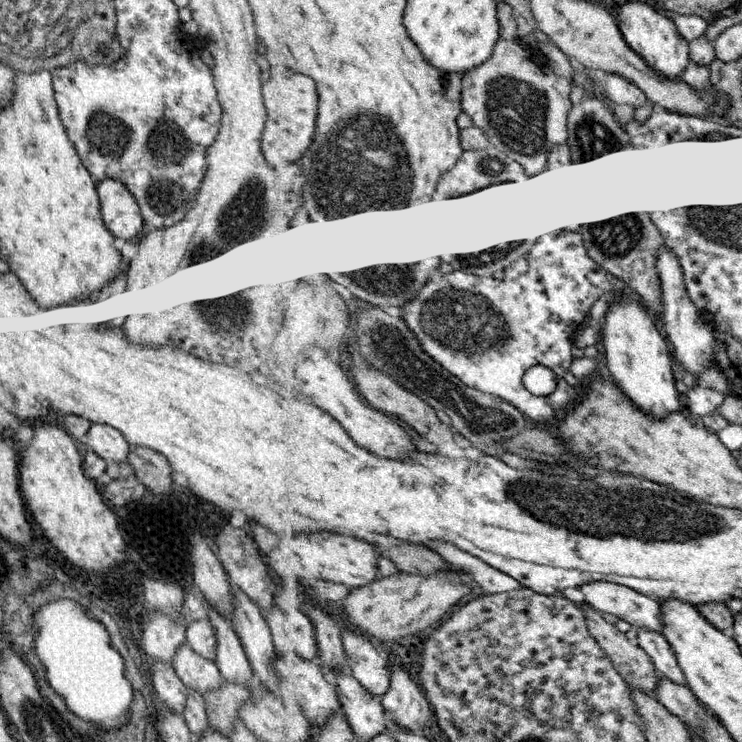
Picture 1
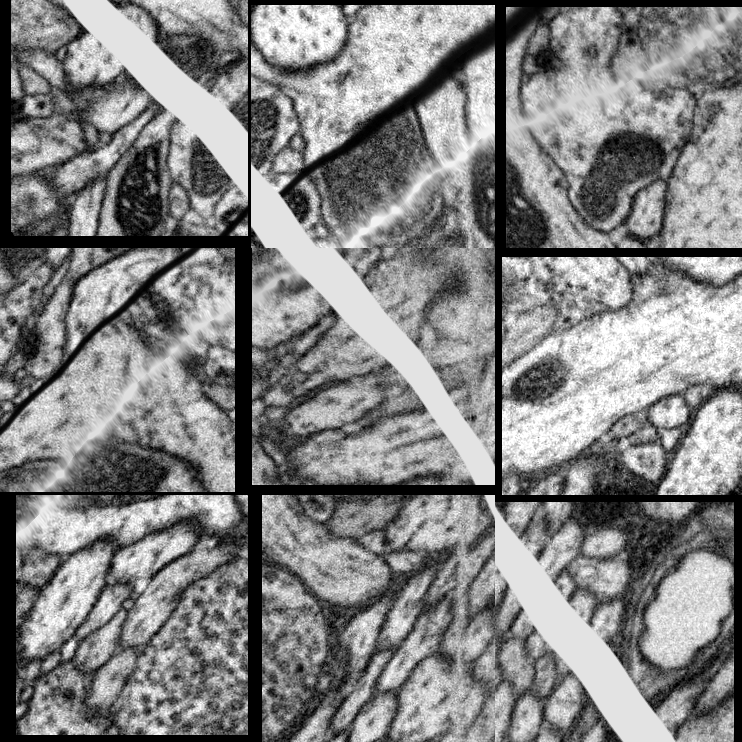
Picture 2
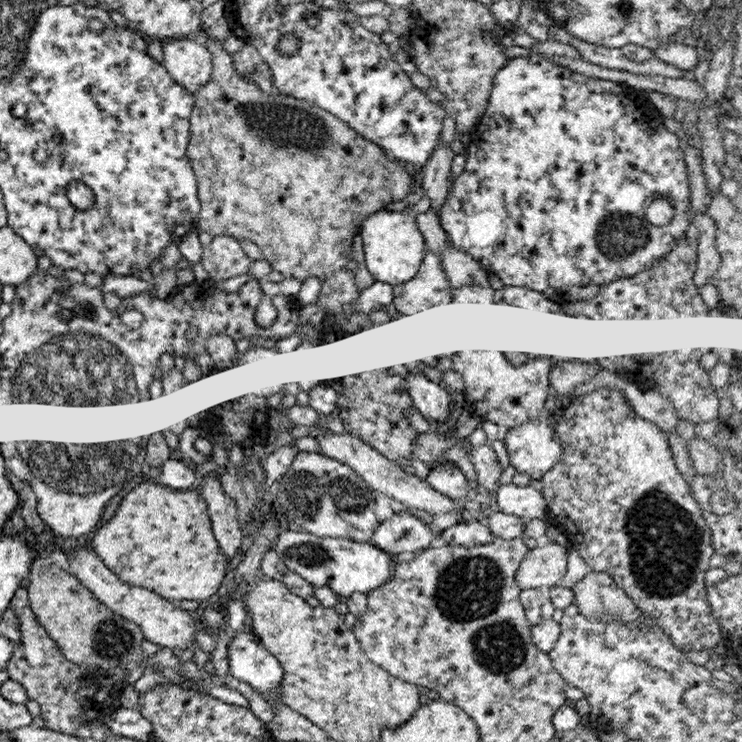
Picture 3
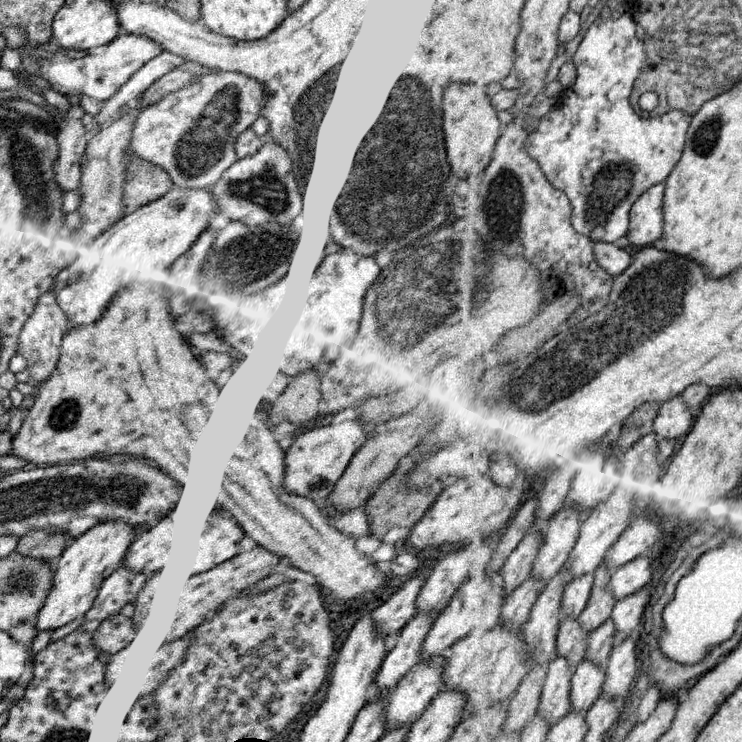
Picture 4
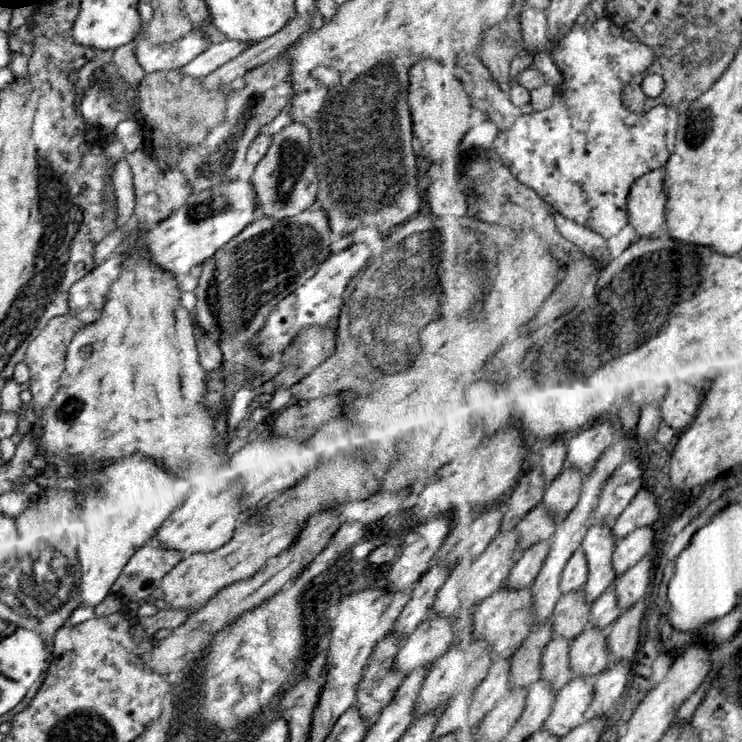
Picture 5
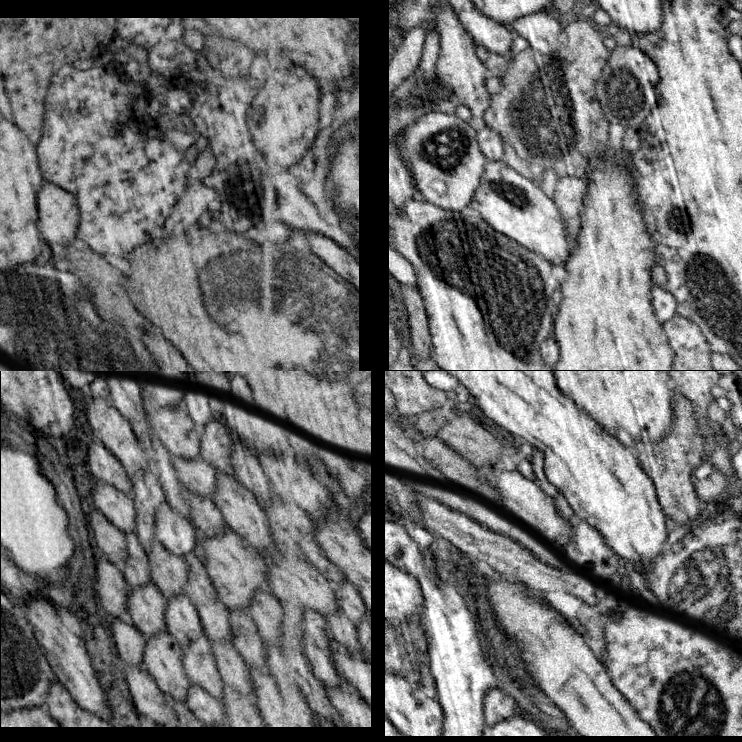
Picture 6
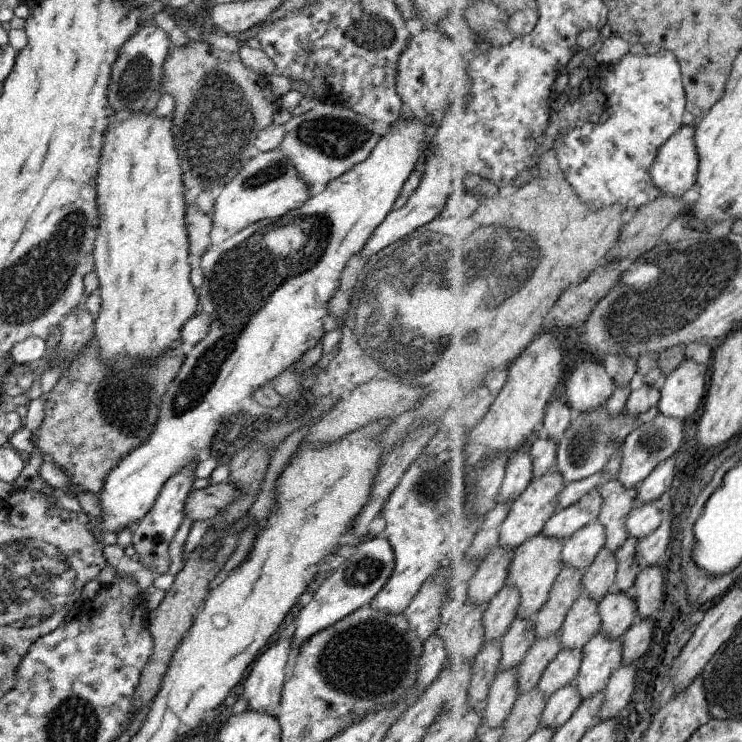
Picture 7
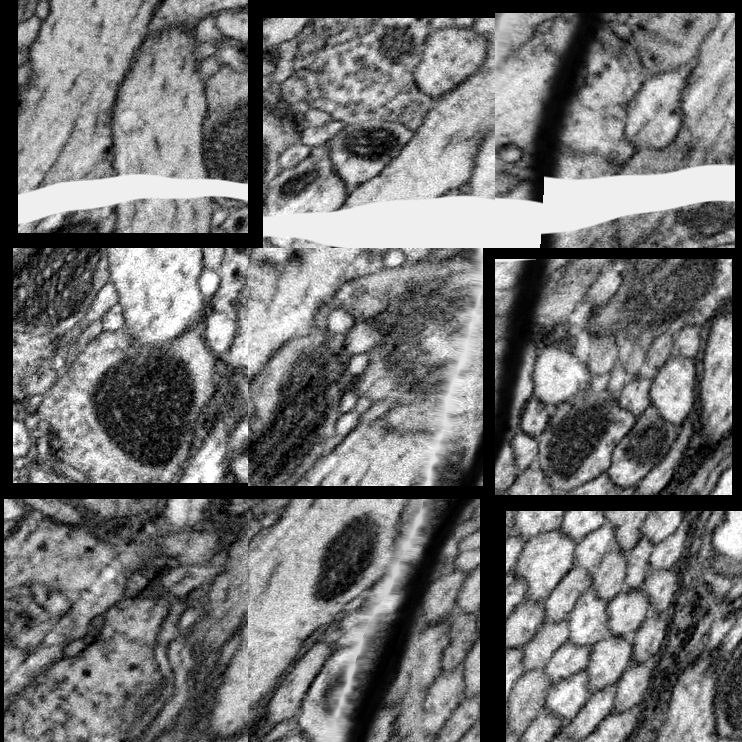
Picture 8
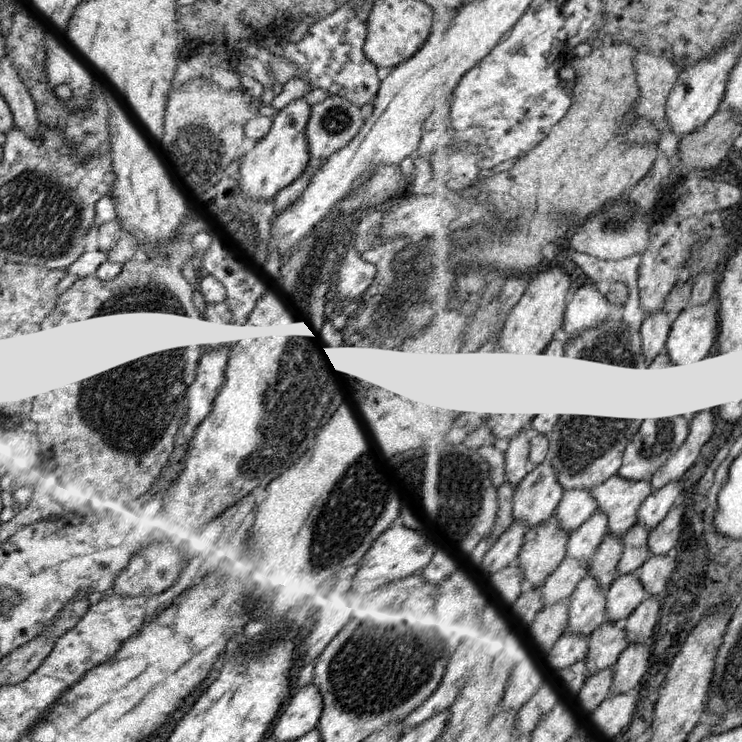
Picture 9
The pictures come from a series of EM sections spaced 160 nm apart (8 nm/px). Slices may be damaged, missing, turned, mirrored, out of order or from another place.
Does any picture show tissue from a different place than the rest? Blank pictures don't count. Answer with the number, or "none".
3

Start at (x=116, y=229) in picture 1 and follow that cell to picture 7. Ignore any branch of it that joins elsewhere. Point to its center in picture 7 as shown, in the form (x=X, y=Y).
(x=676, y=171)

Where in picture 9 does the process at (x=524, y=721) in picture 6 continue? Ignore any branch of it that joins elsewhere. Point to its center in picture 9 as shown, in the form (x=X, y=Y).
(x=299, y=717)

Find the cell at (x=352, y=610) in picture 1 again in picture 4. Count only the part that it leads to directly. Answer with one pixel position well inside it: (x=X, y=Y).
(x=134, y=378)

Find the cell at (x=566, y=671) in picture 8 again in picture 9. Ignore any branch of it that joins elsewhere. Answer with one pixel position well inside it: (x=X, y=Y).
(x=573, y=648)

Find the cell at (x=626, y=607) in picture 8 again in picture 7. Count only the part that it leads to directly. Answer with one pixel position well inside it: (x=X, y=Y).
(x=619, y=610)

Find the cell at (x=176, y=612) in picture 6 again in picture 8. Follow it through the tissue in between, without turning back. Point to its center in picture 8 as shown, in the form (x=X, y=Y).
(x=589, y=623)

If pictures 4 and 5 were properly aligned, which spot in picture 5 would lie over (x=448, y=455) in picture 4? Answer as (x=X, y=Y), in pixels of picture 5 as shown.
(x=437, y=447)

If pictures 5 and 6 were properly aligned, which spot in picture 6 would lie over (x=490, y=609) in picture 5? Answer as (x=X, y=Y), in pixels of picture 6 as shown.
(x=265, y=583)

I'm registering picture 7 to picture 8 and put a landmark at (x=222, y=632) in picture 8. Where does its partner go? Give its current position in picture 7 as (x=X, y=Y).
(x=202, y=587)

